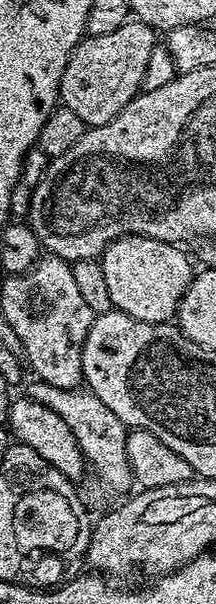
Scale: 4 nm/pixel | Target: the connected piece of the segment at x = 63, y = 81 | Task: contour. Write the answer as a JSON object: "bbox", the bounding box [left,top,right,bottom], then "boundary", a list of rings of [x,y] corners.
{"bbox":[58,20,156,127],"boundary":[[[131,20],[104,36],[86,36],[70,53],[64,76],[58,81],[58,97],[67,110],[76,112],[86,127],[108,124],[142,90],[144,68],[156,45],[154,27]]]}

